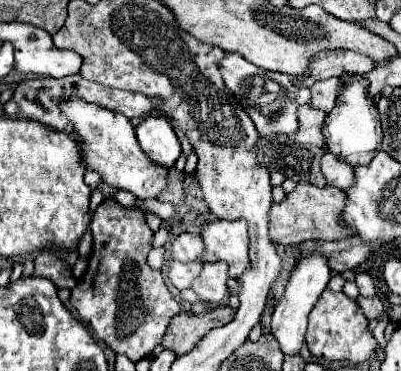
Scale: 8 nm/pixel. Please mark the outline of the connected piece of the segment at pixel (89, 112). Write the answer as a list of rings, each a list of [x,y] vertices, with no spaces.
[[[65,99],[59,103],[59,107],[63,107],[63,115],[73,123],[77,143],[81,145],[81,161],[87,169],[97,171],[103,183],[115,189],[129,191],[139,199],[159,197],[159,193],[167,185],[169,171],[167,167],[161,167],[147,159],[137,143],[135,127],[125,115],[97,107],[95,103],[87,103],[83,99]]]

